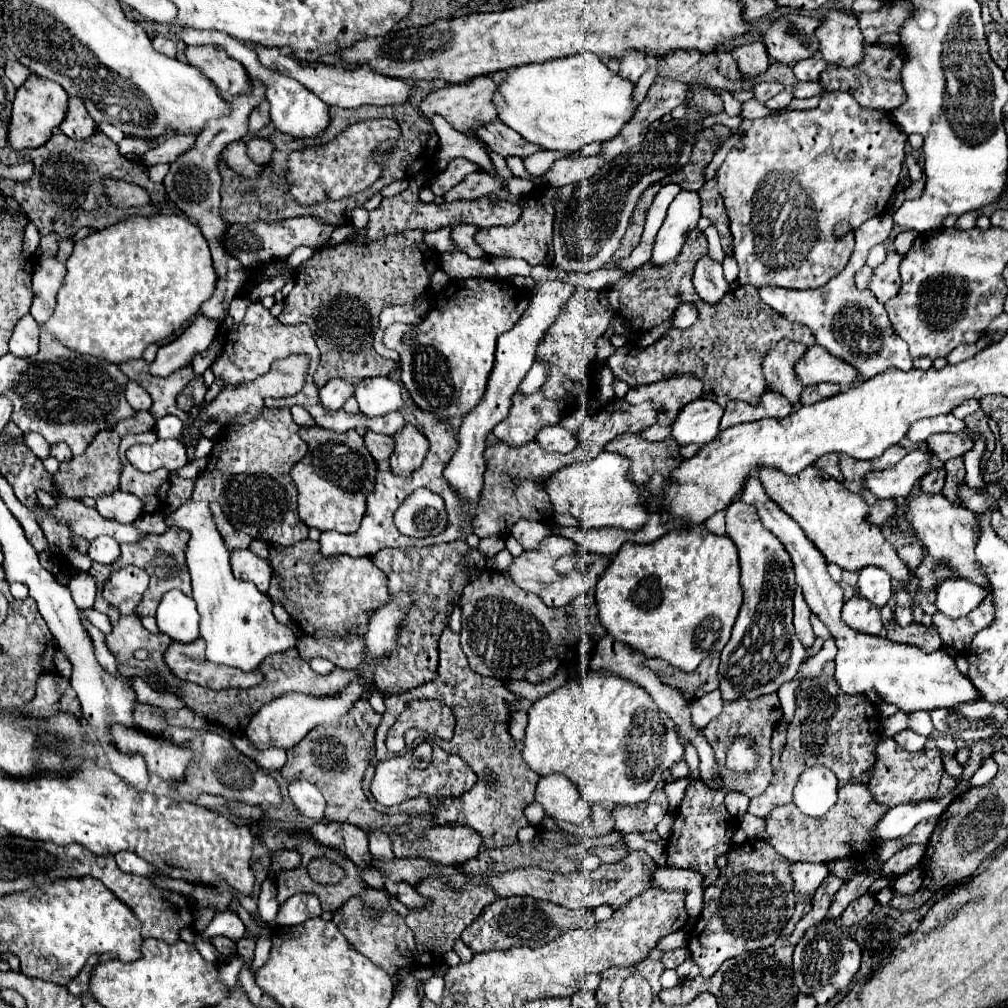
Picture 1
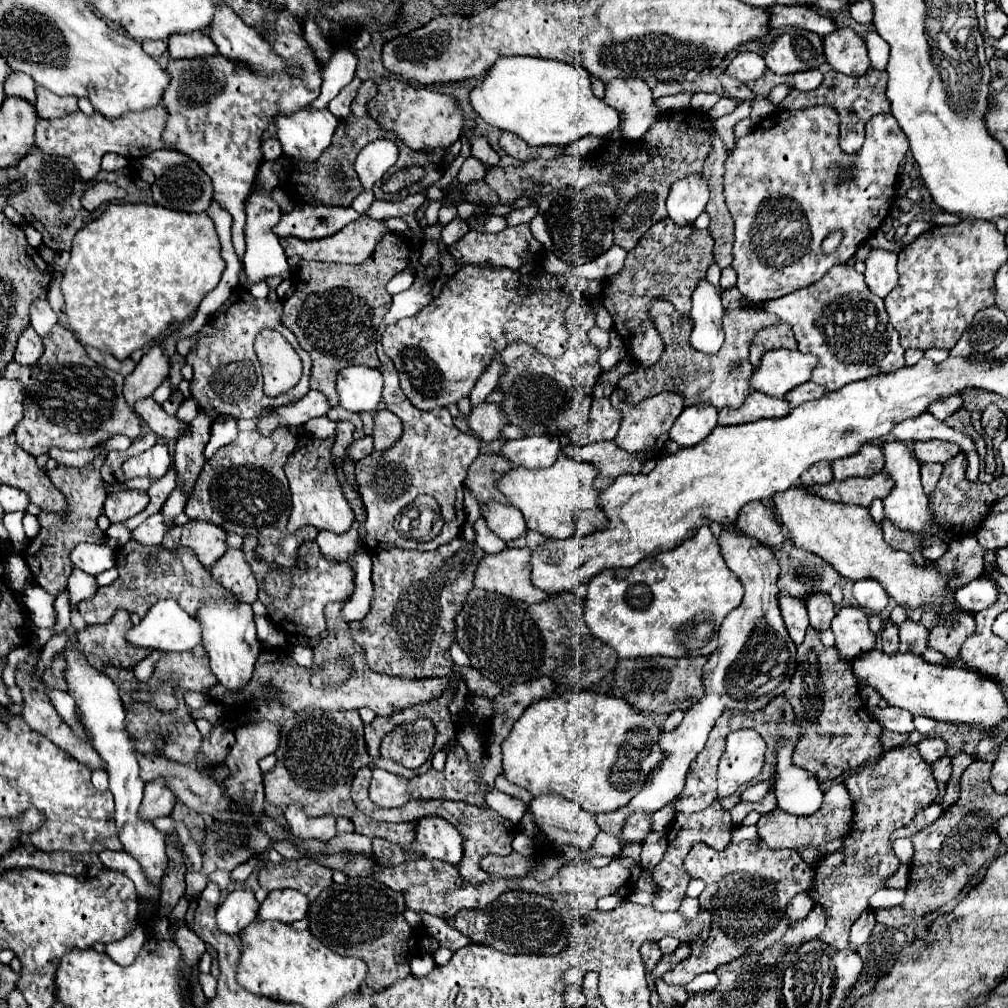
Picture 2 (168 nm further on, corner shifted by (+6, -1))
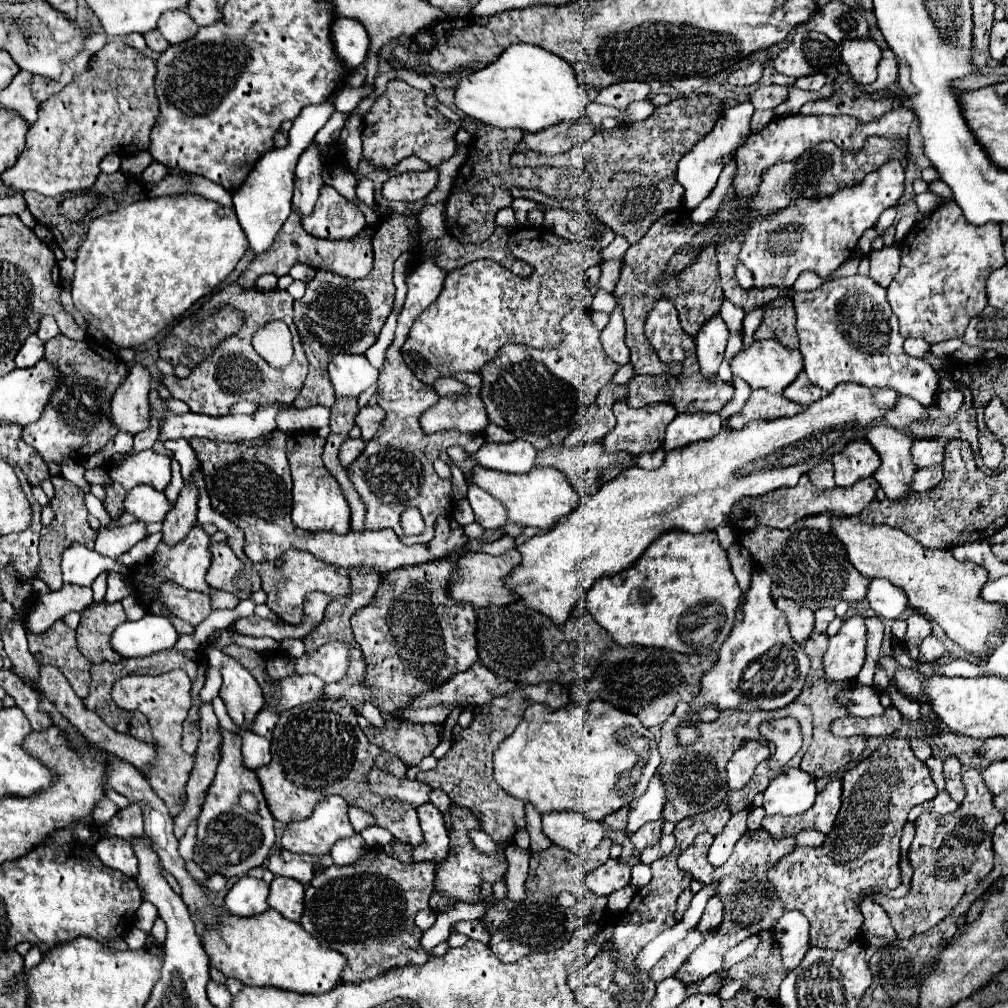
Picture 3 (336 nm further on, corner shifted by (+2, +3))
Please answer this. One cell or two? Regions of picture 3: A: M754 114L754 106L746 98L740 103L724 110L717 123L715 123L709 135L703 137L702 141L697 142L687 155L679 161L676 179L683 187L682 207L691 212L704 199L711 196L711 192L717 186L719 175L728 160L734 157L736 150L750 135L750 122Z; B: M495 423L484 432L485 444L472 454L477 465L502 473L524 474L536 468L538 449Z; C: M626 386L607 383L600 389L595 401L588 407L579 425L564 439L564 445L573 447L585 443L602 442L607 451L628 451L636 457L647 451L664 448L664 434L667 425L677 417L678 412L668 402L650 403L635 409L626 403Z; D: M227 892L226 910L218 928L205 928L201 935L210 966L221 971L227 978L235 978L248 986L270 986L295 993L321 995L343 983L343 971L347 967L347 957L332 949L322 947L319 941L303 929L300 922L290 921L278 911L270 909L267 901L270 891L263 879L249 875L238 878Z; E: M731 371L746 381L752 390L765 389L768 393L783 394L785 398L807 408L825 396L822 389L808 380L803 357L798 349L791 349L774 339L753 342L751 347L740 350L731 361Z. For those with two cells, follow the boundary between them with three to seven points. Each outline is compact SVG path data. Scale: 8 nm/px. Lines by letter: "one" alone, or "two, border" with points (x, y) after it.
A: one
B: two, border (515, 440), (500, 442), (485, 443)
C: two, border (624, 399), (619, 399), (611, 407), (615, 424), (602, 441)
D: two, border (269, 908), (252, 916), (234, 916), (225, 912)
E: two, border (804, 371), (792, 381), (782, 393)

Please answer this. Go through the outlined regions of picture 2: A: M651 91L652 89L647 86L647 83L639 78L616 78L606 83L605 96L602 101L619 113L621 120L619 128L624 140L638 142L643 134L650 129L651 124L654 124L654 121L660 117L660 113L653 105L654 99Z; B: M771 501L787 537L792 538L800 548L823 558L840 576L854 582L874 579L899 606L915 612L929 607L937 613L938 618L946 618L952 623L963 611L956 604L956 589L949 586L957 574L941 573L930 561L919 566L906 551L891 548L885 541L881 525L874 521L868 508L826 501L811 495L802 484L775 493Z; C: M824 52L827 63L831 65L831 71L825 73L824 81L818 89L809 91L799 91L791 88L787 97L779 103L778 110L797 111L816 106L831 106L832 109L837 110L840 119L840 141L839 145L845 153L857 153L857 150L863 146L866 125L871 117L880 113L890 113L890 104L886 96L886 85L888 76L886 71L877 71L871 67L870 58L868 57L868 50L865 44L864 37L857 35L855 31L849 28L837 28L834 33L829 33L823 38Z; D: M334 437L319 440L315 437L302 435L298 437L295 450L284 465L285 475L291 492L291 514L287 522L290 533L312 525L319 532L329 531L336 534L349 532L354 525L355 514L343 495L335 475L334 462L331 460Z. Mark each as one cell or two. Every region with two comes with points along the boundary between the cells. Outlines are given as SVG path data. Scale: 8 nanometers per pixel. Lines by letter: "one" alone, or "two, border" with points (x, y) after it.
A: one
B: one
C: two, border (870, 66), (860, 76), (851, 76), (838, 70), (832, 70)
D: one

